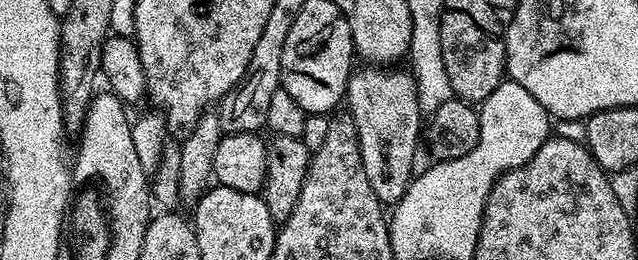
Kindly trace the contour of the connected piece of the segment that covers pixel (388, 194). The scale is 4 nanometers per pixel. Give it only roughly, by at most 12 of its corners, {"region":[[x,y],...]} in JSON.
{"region":[[357,69],[346,110],[381,204],[413,180],[422,146],[407,69]]}

